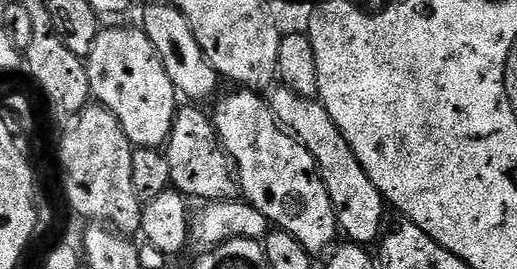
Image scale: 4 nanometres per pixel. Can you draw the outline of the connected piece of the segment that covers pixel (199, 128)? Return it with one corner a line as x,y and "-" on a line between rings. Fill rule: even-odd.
183,103
176,108
171,134
165,152
169,163
171,184
188,199
200,197
200,202
234,201
240,196
239,183
232,162
223,152
223,142
215,133
208,110
195,103

